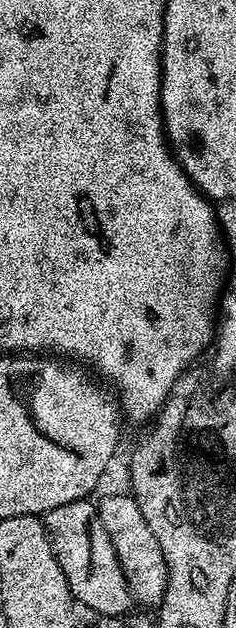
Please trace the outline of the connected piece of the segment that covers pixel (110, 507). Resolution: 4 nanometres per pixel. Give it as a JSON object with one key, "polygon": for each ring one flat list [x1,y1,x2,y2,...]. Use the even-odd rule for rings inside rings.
{"polygon":[[132,493,109,494,102,502,96,503,96,508,97,519,103,524,115,548,115,556,119,556,119,564,125,573,129,590,133,593,134,603,160,607,167,592,169,569,163,560,163,548,159,548,155,532,147,528,147,520,143,520,143,512,139,512,139,504]]}

